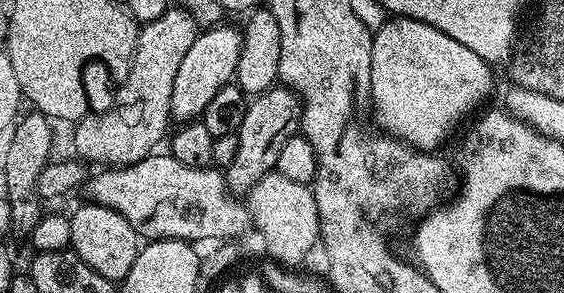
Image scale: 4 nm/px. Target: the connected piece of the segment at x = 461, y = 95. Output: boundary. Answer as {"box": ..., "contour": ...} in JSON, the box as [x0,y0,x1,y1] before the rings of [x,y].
{"box":[370,18,494,153],"contour":[[[390,18],[379,32],[373,33],[373,38],[370,98],[372,112],[374,108],[374,116],[382,127],[379,129],[385,135],[403,140],[405,144],[410,144],[420,152],[437,153],[437,148],[450,135],[453,137],[459,131],[458,123],[477,113],[487,103],[485,100],[494,88],[491,65],[486,64],[484,58],[480,58],[480,54],[472,54],[468,46],[460,46],[456,38],[448,38],[448,34],[419,20]]]}

